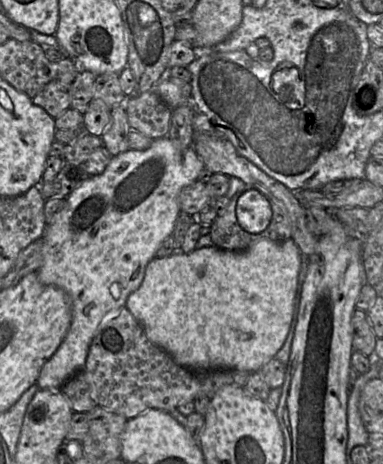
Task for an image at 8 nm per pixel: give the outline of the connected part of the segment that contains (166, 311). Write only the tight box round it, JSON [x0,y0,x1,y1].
[125,238,301,373]

